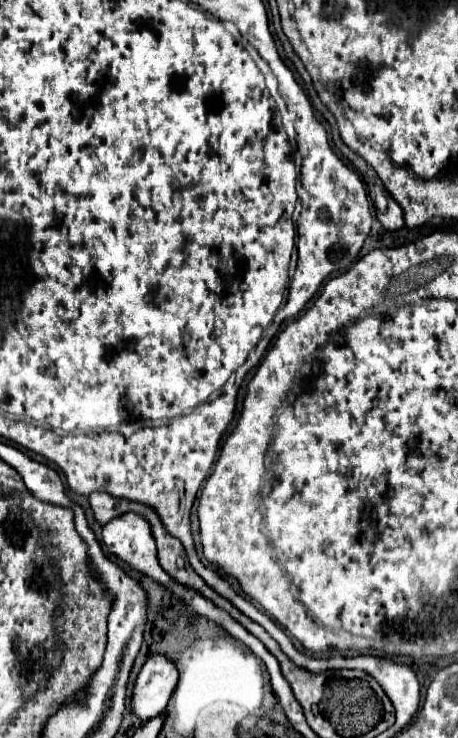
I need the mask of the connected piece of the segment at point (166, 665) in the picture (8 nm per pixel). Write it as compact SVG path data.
M151 655L133 689L133 713L147 721L167 707L167 701L177 685L177 665L167 655Z

